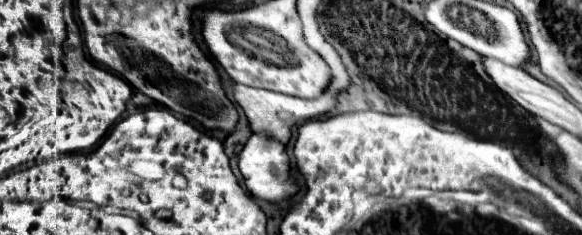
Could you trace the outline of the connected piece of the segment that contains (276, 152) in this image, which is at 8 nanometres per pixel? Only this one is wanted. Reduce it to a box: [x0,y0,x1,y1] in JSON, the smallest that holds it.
[239,132,297,202]

